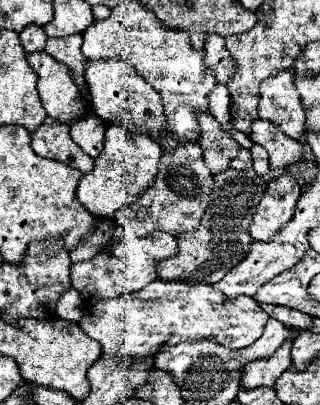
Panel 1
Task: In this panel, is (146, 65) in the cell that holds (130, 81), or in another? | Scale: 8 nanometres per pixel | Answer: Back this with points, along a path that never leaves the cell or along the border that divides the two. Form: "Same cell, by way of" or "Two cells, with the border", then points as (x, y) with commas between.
Two cells, with the border (86, 59), (117, 58), (127, 60), (133, 65), (135, 71), (155, 89), (161, 96), (166, 119), (166, 134), (162, 134), (158, 142)

